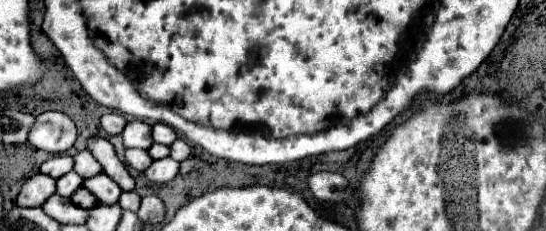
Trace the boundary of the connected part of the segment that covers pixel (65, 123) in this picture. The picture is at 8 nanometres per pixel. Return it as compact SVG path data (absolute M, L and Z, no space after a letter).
M60 111L40 113L28 133L28 143L48 153L64 153L76 141L74 121Z

